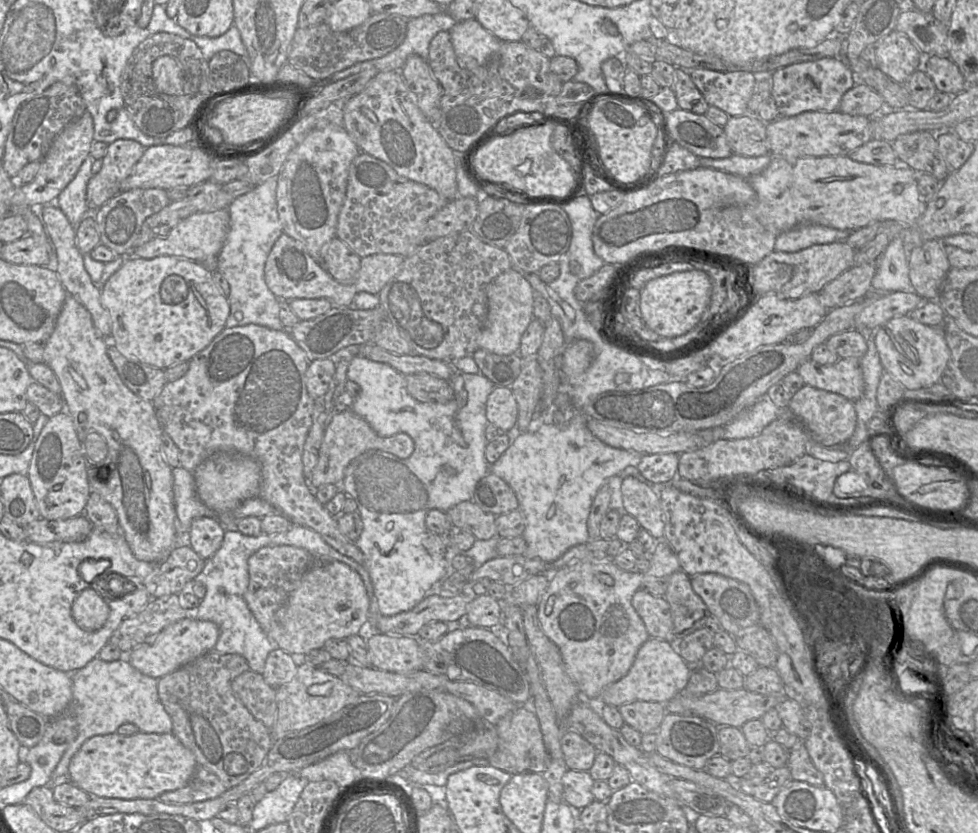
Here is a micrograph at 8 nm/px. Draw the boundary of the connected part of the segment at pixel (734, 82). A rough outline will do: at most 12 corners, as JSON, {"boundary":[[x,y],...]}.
{"boundary":[[685,69],[704,99],[729,116],[748,112],[750,71]]}

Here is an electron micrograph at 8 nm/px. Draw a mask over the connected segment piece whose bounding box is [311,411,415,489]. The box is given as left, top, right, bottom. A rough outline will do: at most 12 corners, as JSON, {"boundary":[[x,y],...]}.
{"boundary":[[353,411],[334,413],[325,428],[312,487],[340,485],[366,451],[400,459],[413,453],[405,433],[379,436]]}

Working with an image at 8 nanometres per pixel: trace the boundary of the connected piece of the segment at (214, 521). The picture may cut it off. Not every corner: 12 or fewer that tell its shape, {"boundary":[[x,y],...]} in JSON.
{"boundary":[[196,518],[189,546],[208,560],[221,547],[225,530],[217,518]]}

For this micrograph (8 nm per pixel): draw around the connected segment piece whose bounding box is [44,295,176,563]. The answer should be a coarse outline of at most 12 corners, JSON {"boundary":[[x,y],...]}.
{"boundary":[[67,295],[44,362],[91,481],[141,561],[176,548],[172,468],[90,313]]}

